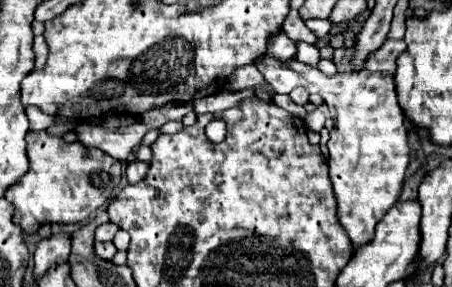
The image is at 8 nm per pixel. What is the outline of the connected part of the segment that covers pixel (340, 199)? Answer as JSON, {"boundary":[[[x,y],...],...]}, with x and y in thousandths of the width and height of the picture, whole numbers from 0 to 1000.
{"boundary":[[[582,192],[569,213],[569,233],[608,324],[644,324],[653,303],[675,303],[684,324],[706,324],[732,394],[741,394],[741,443],[732,449],[723,512],[746,756],[785,868],[812,854],[830,812],[830,784],[878,707],[905,575],[900,449],[892,436],[892,387],[878,359],[869,261],[803,240],[723,268],[701,233],[657,206],[617,213],[595,192]]]}

